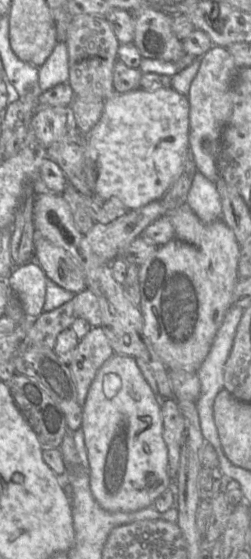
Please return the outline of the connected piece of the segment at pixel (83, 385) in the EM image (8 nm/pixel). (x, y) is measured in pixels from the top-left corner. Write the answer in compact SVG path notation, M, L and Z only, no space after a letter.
M102 327L92 329L79 340L69 364L74 376L78 403L85 404L89 388L103 364L115 354Z

